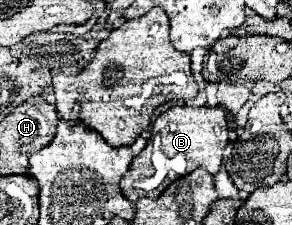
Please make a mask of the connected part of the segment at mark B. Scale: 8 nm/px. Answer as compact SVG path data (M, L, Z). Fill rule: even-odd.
M172 106L170 110L162 112L152 124L152 138L148 140L146 148L132 160L126 176L120 182L120 188L130 202L136 202L140 196L148 196L148 198L160 196L162 190L172 180L185 176L200 166L206 168L210 174L216 174L220 170L226 144L228 144L228 124L224 110L220 106L200 106L200 108ZM154 166L167 166L168 175L164 178L164 182L154 190L136 188L136 182L150 178L154 174Z

